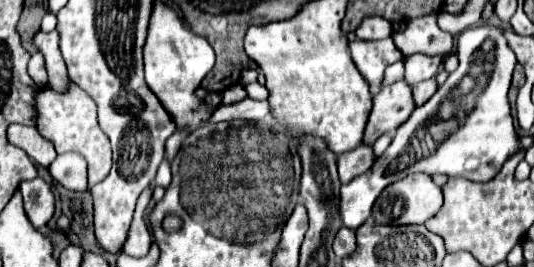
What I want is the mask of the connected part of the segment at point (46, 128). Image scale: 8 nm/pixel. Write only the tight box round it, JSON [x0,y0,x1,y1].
[36,80,112,190]

